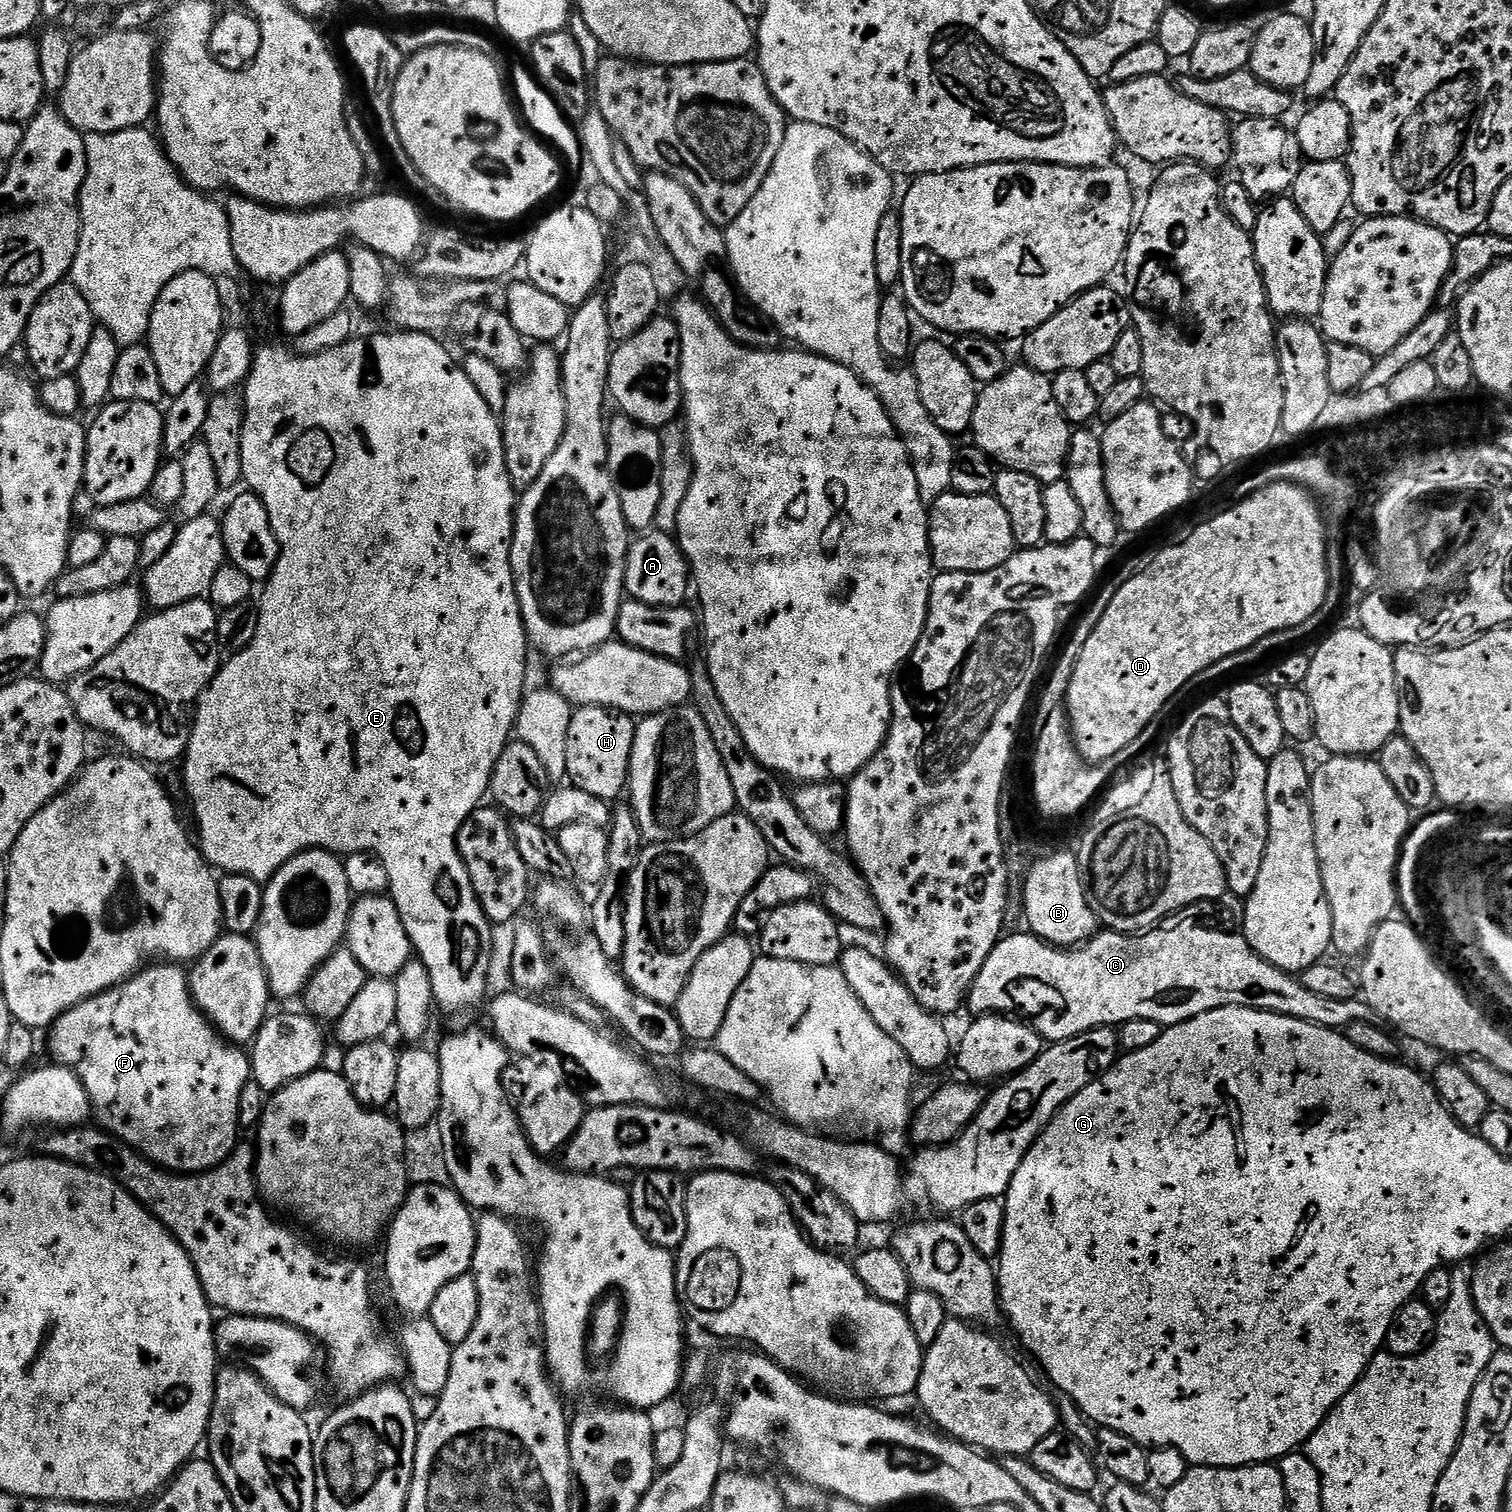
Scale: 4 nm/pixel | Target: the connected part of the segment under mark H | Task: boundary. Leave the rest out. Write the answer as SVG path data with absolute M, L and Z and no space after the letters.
M601 704L577 707L566 734L566 770L571 787L586 790L586 794L609 802L615 802L623 792L625 795L630 784L636 725L633 717L616 708L604 708Z

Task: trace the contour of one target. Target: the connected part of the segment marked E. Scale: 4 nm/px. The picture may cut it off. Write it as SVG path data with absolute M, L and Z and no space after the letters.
M387 330L387 331L388 331L388 332L380 332L380 333L378 333L378 334L377 334L377 336L372 336L372 337L370 337L370 338L369 338L369 340L359 340L359 338L353 338L353 339L351 339L351 340L349 340L349 341L348 341L348 343L346 343L346 344L343 344L343 345L342 345L342 346L338 346L338 347L337 347L337 348L335 348L335 349L334 349L334 350L330 350L330 351L329 351L329 352L320 352L320 353L318 353L318 355L317 355L317 356L301 356L301 355L299 355L299 354L293 354L293 353L292 353L292 352L291 352L291 351L289 351L289 352L290 352L290 353L288 353L288 352L279 352L279 350L278 350L278 349L276 349L276 348L272 348L272 349L270 349L270 350L269 350L269 352L267 352L267 350L266 350L266 349L264 349L264 348L260 348L260 347L257 347L257 348L256 348L256 349L255 349L255 354L256 354L256 357L255 357L255 358L254 358L254 362L253 362L253 363L252 363L252 369L251 369L251 370L250 370L250 374L249 374L249 375L248 375L248 382L247 382L247 384L245 384L245 385L244 385L244 387L243 387L243 389L242 389L242 399L243 399L243 401L244 401L244 429L243 429L243 430L242 430L242 474L243 474L243 475L244 475L244 479L243 479L243 483L244 483L244 484L245 484L245 485L247 485L247 487L248 487L248 488L249 488L249 489L251 489L251 491L253 491L253 492L255 492L255 493L256 493L256 495L257 495L257 496L259 496L259 497L260 497L260 501L261 501L261 502L262 502L262 503L264 503L264 505L265 505L265 506L266 506L266 514L270 514L270 526L271 526L271 527L272 527L272 529L273 529L273 530L274 530L274 534L275 534L275 535L276 535L276 537L277 537L277 538L278 538L278 542L279 542L279 543L280 543L280 560L279 560L279 561L278 561L278 562L277 562L277 563L276 563L276 565L275 565L275 566L274 566L274 570L273 570L273 571L272 571L272 575L271 575L271 576L269 576L269 577L268 577L268 579L267 579L267 581L266 581L266 583L265 583L265 584L264 584L264 585L263 585L263 588L264 588L264 587L265 587L265 588L264 588L264 593L262 593L262 594L261 594L261 596L260 596L260 600L259 600L259 596L258 596L258 607L259 607L259 610L260 610L260 617L259 617L259 618L258 618L258 634L254 634L254 642L250 642L250 646L246 646L246 650L242 650L242 651L241 651L241 652L238 652L238 653L235 653L235 654L232 654L232 655L229 655L229 656L228 656L228 657L227 657L227 659L225 659L225 660L224 660L224 661L223 661L223 663L221 663L221 665L220 665L220 670L219 670L219 672L217 672L217 674L216 674L216 676L215 676L215 678L214 678L214 679L212 679L212 681L210 681L210 682L209 682L209 684L208 684L208 687L207 687L207 688L205 688L205 690L204 690L204 692L203 692L203 694L201 694L201 695L200 695L200 698L199 698L199 701L198 701L198 703L197 703L197 706L196 706L196 711L195 711L195 713L194 713L194 719L193 719L193 721L192 721L192 737L191 737L191 738L190 738L190 742L189 742L189 743L188 743L188 751L187 751L187 753L186 753L186 755L185 755L185 756L184 756L184 757L183 757L183 760L182 760L182 765L183 765L183 764L184 764L184 788L185 788L185 790L186 790L186 791L188 791L188 800L189 800L189 802L190 802L190 803L192 803L192 812L193 812L193 814L194 814L194 815L196 815L196 824L197 824L197 826L198 826L198 827L200 827L200 836L199 836L199 835L198 835L198 847L199 847L199 849L200 849L200 851L201 851L201 852L203 852L203 853L204 853L204 858L205 858L205 860L207 860L207 861L208 861L208 863L209 863L209 864L211 864L211 865L212 865L212 867L213 867L213 869L216 869L216 870L219 870L219 871L220 871L220 872L221 872L221 873L224 873L224 874L227 874L227 873L230 873L230 872L233 872L233 873L234 873L234 874L242 874L242 875L243 875L243 876L249 876L249 877L250 877L250 878L254 878L254 879L255 879L255 880L258 880L258 881L261 881L261 882L267 882L267 881L269 881L269 880L271 880L271 878L272 878L272 875L274 875L274 873L275 873L275 872L277 872L277 871L278 871L278 870L279 870L279 869L280 869L280 867L281 867L281 866L283 866L283 865L284 865L284 863L286 863L286 861L288 861L288 860L289 860L289 859L290 859L290 858L294 858L294 857L295 857L295 856L297 856L297 855L298 855L298 854L299 854L299 853L300 853L300 852L307 852L307 851L309 851L309 850L323 850L323 851L326 851L326 852L330 852L330 853L333 853L333 854L347 854L347 853L350 853L350 852L371 852L371 853L373 853L373 854L374 854L374 855L375 855L375 856L376 856L376 857L377 857L377 858L378 858L378 859L379 859L379 860L380 860L380 861L382 861L382 862L383 862L383 864L384 864L384 865L385 865L385 866L386 866L386 874L390 874L390 883L388 883L388 892L389 892L389 893L390 893L390 898L391 898L391 899L392 899L392 901L393 901L393 902L394 902L394 906L398 906L398 914L402 914L402 926L406 926L406 934L410 934L410 938L411 938L411 939L412 939L412 946L413 946L413 949L414 949L414 952L415 952L415 955L416 955L416 956L417 956L417 957L418 957L418 958L419 958L419 960L420 960L420 961L422 961L422 963L423 963L423 964L424 964L424 965L425 965L425 966L426 966L426 970L430 970L430 986L434 986L434 998L435 998L435 999L436 999L436 1004L437 1004L437 1005L439 1005L439 1007L441 1007L441 1006L442 1006L442 1007L444 1007L444 1008L445 1008L445 1010L446 1010L446 1011L448 1011L448 1012L464 1012L464 1011L466 1011L466 1010L467 1010L467 1008L476 1008L476 1007L478 1007L478 1006L479 1006L479 1004L480 1004L480 1003L482 1003L482 1004L481 1004L481 1005L483 1005L483 1004L484 1004L484 1003L485 1003L485 1000L486 1000L486 997L487 997L487 996L488 996L488 995L489 995L489 992L488 992L488 971L490 971L490 970L491 970L491 968L492 968L492 932L494 932L494 928L493 928L493 925L491 925L491 924L489 924L489 923L488 923L488 919L487 919L487 918L486 918L486 914L485 914L485 913L484 913L484 911L483 911L483 910L482 910L482 906L481 906L481 905L480 905L480 903L479 903L479 902L478 902L478 898L477 898L477 897L476 897L476 895L475 895L475 894L474 894L474 886L473 886L473 885L472 885L472 883L471 883L471 882L470 882L470 874L469 874L469 873L468 873L468 871L467 871L467 870L466 870L466 866L465 866L465 865L464 865L464 863L463 863L463 862L462 862L462 858L461 858L461 857L460 857L460 851L458 851L458 849L456 849L456 835L457 835L457 834L458 834L458 830L462 830L462 822L466 822L466 818L470 818L470 814L474 814L474 810L475 810L475 809L476 809L476 808L479 808L479 807L481 807L481 805L483 805L483 804L484 804L484 803L485 803L485 800L486 800L486 797L487 797L487 796L488 796L488 795L489 795L489 792L490 792L490 789L491 789L491 786L492 786L492 775L493 775L493 774L494 774L494 766L498 766L498 758L502 758L502 750L503 750L503 749L504 749L504 748L505 748L505 747L506 747L506 746L507 746L507 744L509 744L509 743L510 743L510 741L511 741L511 740L512 740L512 739L513 739L513 736L514 736L514 729L515 729L515 726L516 726L516 715L518 715L518 713L520 713L520 701L521 701L521 700L523 700L523 699L524 699L524 697L525 697L525 695L526 695L526 687L525 687L525 688L524 688L524 679L526 679L526 678L527 678L527 676L528 676L528 652L529 652L529 653L530 653L530 645L529 645L529 643L528 643L528 635L527 635L527 634L526 634L526 630L525 630L525 629L524 629L524 619L523 619L523 618L522 618L522 614L521 614L521 613L520 613L520 599L519 599L519 598L518 598L518 594L517 594L517 593L516 593L516 576L515 576L515 575L514 575L514 574L513 574L513 572L512 572L512 563L511 563L511 562L510 562L510 554L511 554L511 553L512 553L512 527L514 527L514 525L515 525L515 524L516 524L516 505L517 505L517 503L518 503L518 490L517 490L517 488L515 488L515 487L514 487L514 485L513 485L513 484L512 484L512 483L511 483L511 482L510 482L510 474L509 474L509 473L508 473L508 471L507 471L507 470L506 470L506 454L505 454L505 453L504 453L504 429L503 429L503 427L502 427L502 420L501 420L501 417L500 417L500 416L499 416L499 415L498 415L498 413L496 413L496 412L495 412L495 411L494 411L494 410L490 410L490 406L486 406L486 402L485 402L485 401L484 401L484 399L483 399L483 398L482 398L482 394L478 394L478 390L474 390L474 382L470 382L470 378L466 378L466 374L465 374L465 373L464 373L464 370L463 370L463 367L461 367L461 365L460 365L460 364L459 364L459 363L458 363L458 360L455 360L455 358L454 358L454 357L452 357L452 356L451 356L451 354L450 354L450 353L448 353L448 352L447 352L447 350L446 350L446 349L444 349L444 348L443 348L443 346L442 346L442 345L440 345L440 344L439 344L439 342L438 342L438 341L436 341L436 340L439 340L439 339L437 339L437 337L436 337L436 336L435 336L435 335L432 335L432 334L429 334L429 333L426 333L426 332L406 332L406 331L403 331L403 330Z

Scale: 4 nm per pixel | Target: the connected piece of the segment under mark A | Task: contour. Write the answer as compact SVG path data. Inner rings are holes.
M649 531L631 541L626 570L624 590L631 599L649 604L655 608L675 608L683 605L690 596L690 569L679 543L669 533Z

